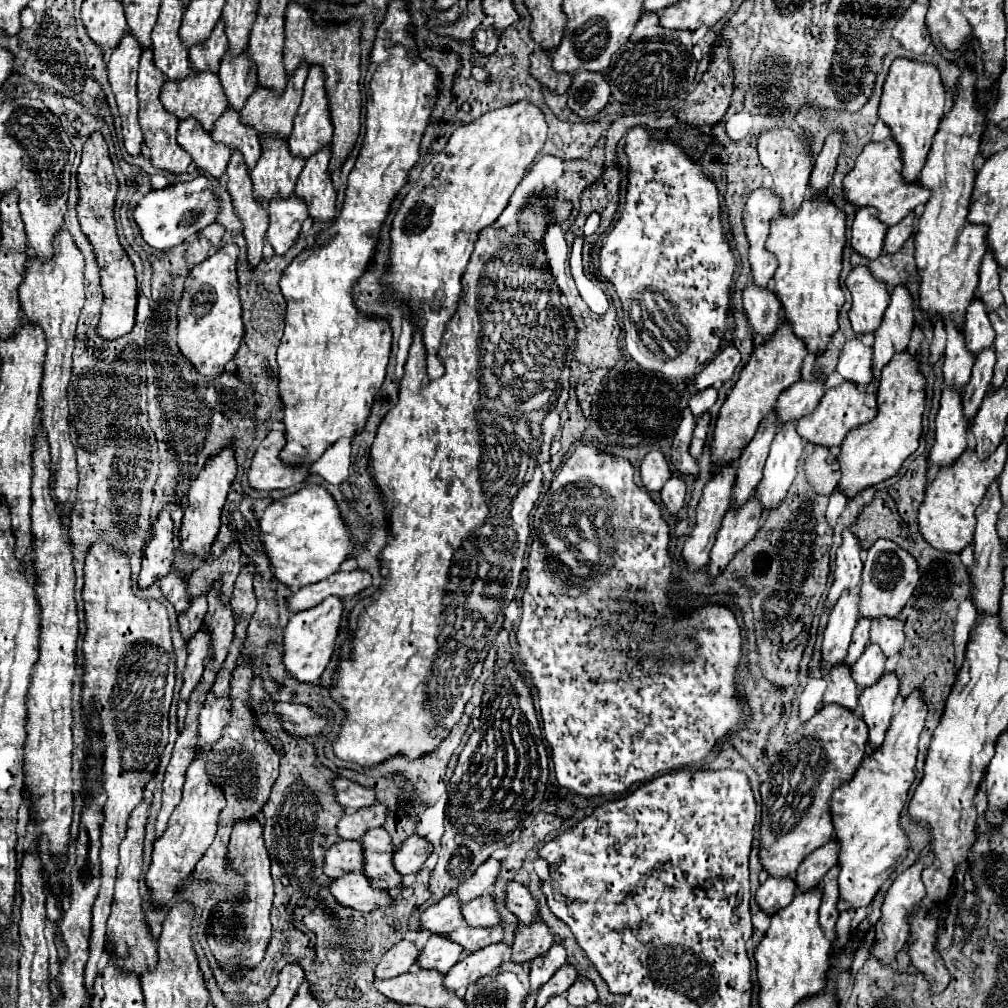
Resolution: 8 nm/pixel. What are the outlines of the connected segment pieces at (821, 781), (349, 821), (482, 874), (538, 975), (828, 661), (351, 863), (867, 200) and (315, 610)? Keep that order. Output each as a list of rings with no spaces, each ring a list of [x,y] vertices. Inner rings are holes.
[[[824,705],[806,723],[806,733],[808,735],[802,735],[802,745],[790,747],[792,753],[788,753],[788,757],[792,761],[774,761],[768,779],[760,785],[760,865],[770,877],[792,877],[796,873],[794,883],[800,893],[818,887],[826,871],[838,863],[838,843],[832,839],[834,827],[828,799],[834,789],[850,781],[860,767],[866,753],[868,727],[848,709]]]
[[[378,803],[358,809],[354,813],[346,813],[338,821],[338,837],[340,839],[360,839],[368,829],[382,827],[384,821],[386,821],[386,807]]]
[[[496,859],[484,861],[484,865],[478,867],[468,881],[464,881],[462,885],[458,885],[458,889],[454,891],[456,897],[462,903],[468,903],[468,901],[472,901],[472,899],[476,899],[476,897],[480,897],[484,893],[490,893],[492,887],[494,887],[494,881],[498,877],[498,873],[500,873],[500,863]]]
[[[560,943],[550,947],[544,955],[536,957],[530,963],[530,989],[540,989],[562,965],[566,963],[566,951]]]
[[[854,589],[850,593],[846,591],[830,613],[830,621],[824,631],[824,641],[820,647],[822,669],[840,665],[844,661],[856,623],[858,623],[858,591]]]
[[[340,841],[326,851],[324,873],[330,879],[342,877],[346,873],[362,873],[362,847],[358,841]]]
[[[886,139],[882,143],[868,143],[864,147],[864,151],[858,155],[854,169],[842,181],[844,199],[848,203],[852,203],[856,209],[874,207],[878,211],[878,219],[884,225],[888,225],[888,233],[884,237],[884,253],[896,253],[898,249],[902,249],[904,241],[912,235],[912,227],[914,227],[914,213],[912,211],[920,203],[926,203],[930,197],[930,191],[922,189],[918,183],[906,183],[900,175],[900,169],[902,169],[900,149],[892,139]]]
[[[328,597],[322,601],[322,605],[316,605],[312,609],[306,609],[302,613],[290,615],[288,625],[284,627],[284,657],[282,663],[286,667],[286,675],[300,681],[300,683],[316,683],[330,663],[332,649],[338,637],[338,625],[342,617],[342,599]]]

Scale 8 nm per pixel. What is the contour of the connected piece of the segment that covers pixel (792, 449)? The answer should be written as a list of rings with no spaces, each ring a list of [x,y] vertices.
[[[788,421],[778,429],[772,441],[772,449],[764,467],[764,477],[754,491],[764,511],[772,511],[784,501],[786,491],[796,477],[796,465],[800,457],[802,439],[796,433],[796,421]]]

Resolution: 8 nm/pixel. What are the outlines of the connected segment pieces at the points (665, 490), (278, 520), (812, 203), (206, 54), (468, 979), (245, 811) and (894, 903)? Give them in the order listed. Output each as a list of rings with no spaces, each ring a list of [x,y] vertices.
[[[680,477],[668,479],[666,485],[660,489],[660,499],[662,499],[666,511],[672,515],[676,515],[682,509],[684,497],[686,497],[686,483]]]
[[[306,485],[294,495],[268,505],[258,521],[258,533],[264,553],[270,559],[270,567],[274,569],[274,579],[292,591],[322,581],[338,571],[340,563],[354,549],[354,539],[348,535],[336,501],[320,485]]]
[[[834,131],[826,139],[822,153],[816,157],[810,175],[810,189],[814,197],[804,201],[796,213],[780,215],[772,221],[772,231],[766,241],[766,249],[770,249],[778,261],[772,291],[782,305],[784,321],[790,323],[794,335],[800,337],[806,343],[808,353],[814,355],[826,351],[830,337],[838,331],[838,313],[844,305],[844,291],[838,277],[842,269],[842,249],[846,243],[846,219],[844,213],[824,195],[832,183],[840,147],[842,133]]]
[[[218,21],[210,39],[206,43],[194,45],[190,49],[190,67],[192,67],[192,71],[218,73],[218,65],[220,65],[222,55],[226,51],[228,51],[228,39],[226,39],[226,33],[224,33],[224,21]]]
[[[494,943],[494,945],[488,945],[486,949],[480,949],[476,953],[466,955],[462,961],[458,961],[450,969],[450,973],[444,975],[446,989],[458,991],[462,987],[468,987],[476,979],[480,979],[484,975],[490,975],[494,969],[500,967],[502,957],[504,957],[506,951],[508,949],[506,949],[504,943]]]
[[[238,663],[238,667],[234,669],[234,675],[230,679],[230,701],[232,701],[232,719],[228,721],[228,725],[222,731],[222,737],[218,739],[218,743],[212,745],[212,751],[206,753],[206,773],[210,773],[210,781],[214,781],[216,785],[222,785],[222,793],[226,799],[226,807],[220,813],[220,825],[234,825],[236,821],[248,821],[250,817],[256,817],[262,807],[266,805],[272,785],[278,777],[278,753],[272,749],[272,745],[264,739],[264,731],[258,727],[258,721],[254,719],[254,713],[248,705],[248,689],[250,689],[250,681],[252,681],[252,669],[248,663]]]
[[[930,851],[922,853],[922,859],[920,859],[918,863],[914,863],[910,869],[902,871],[902,873],[894,879],[892,887],[890,887],[888,893],[886,893],[886,899],[884,899],[884,905],[882,905],[882,915],[880,915],[880,919],[878,919],[878,921],[880,921],[882,939],[874,941],[874,945],[872,945],[872,955],[874,955],[882,965],[892,965],[894,959],[896,959],[896,953],[904,947],[904,943],[906,943],[906,939],[908,939],[908,929],[910,929],[910,925],[906,923],[906,915],[910,913],[910,909],[914,909],[914,905],[916,905],[916,903],[924,897],[924,893],[926,893],[920,875],[922,875],[922,869],[924,869],[926,865],[930,865],[930,863],[932,863],[932,853],[930,853]]]

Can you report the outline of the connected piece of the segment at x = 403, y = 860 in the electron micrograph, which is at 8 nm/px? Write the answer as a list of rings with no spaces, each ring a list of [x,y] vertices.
[[[418,835],[408,837],[396,851],[394,851],[394,869],[398,869],[398,873],[402,875],[412,875],[418,873],[426,859],[432,855],[434,845]]]

